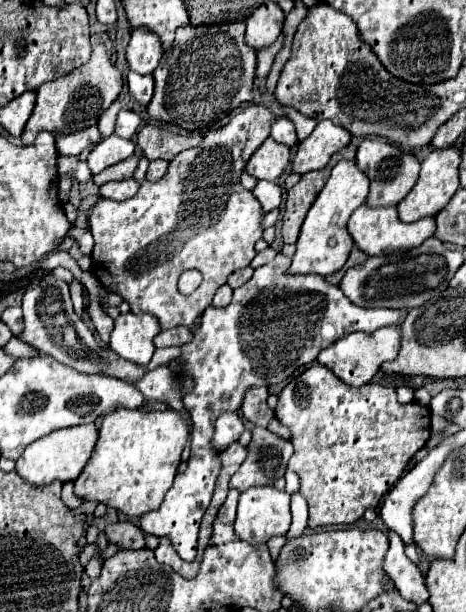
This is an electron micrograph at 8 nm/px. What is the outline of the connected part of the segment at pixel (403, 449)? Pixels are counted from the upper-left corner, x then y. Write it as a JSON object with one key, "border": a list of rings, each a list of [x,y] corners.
{"border":[[[314,364],[298,378],[292,378],[278,394],[276,418],[290,428],[294,454],[288,460],[288,470],[296,472],[302,482],[302,496],[308,502],[310,518],[308,526],[332,526],[354,524],[362,518],[364,510],[378,506],[380,498],[398,482],[408,460],[424,448],[430,438],[430,410],[418,402],[400,404],[396,400],[396,388],[380,384],[364,384],[360,388],[346,386],[326,366]]]}

